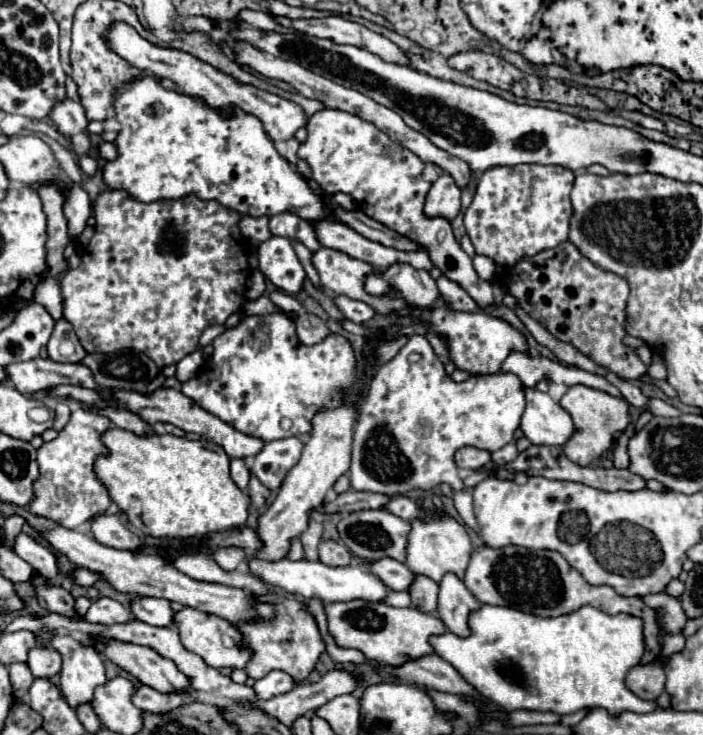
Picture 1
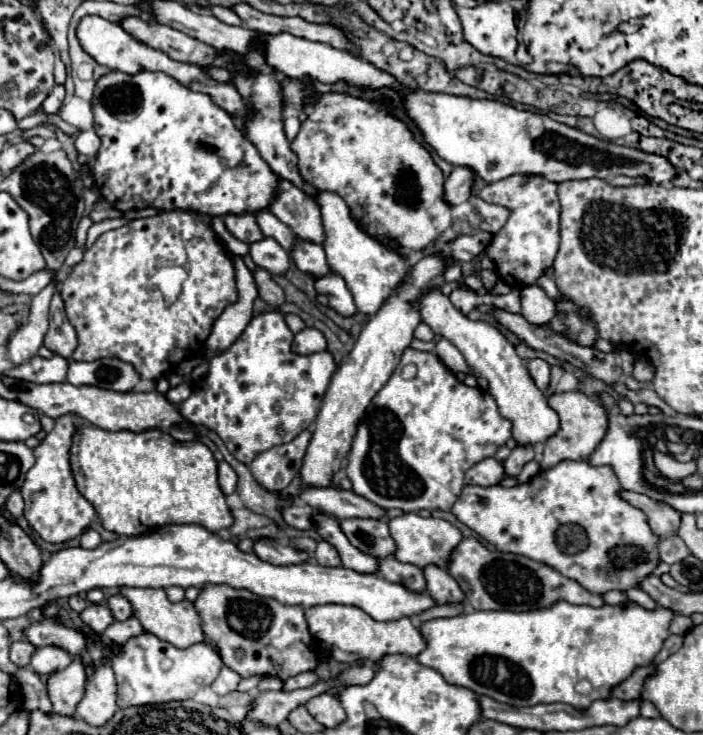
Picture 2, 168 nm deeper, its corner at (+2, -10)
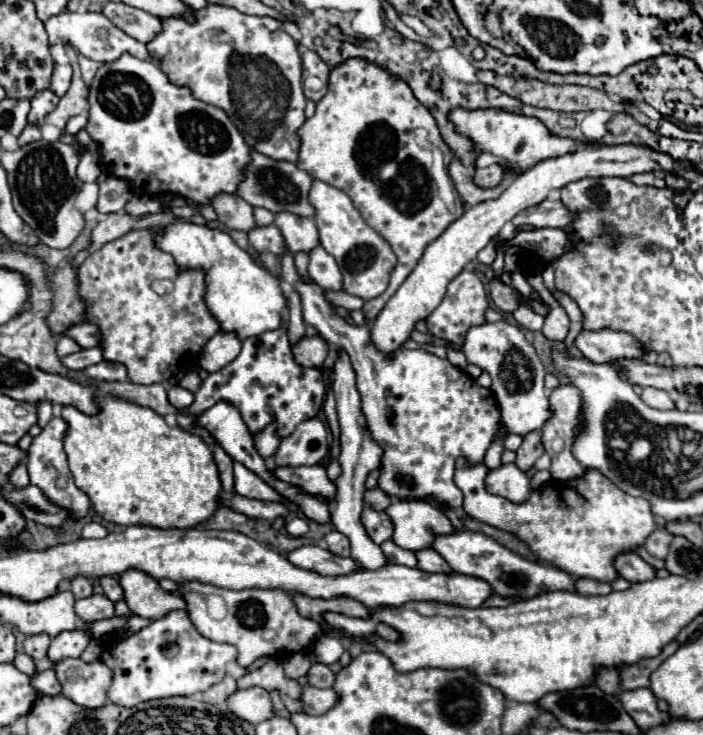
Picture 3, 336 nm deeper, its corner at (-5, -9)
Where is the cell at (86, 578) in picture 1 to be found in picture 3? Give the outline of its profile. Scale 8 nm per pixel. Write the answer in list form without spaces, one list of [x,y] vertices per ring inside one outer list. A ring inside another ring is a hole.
[[[124,571],[120,575],[120,585],[124,589],[124,601],[134,615],[160,619],[174,609],[186,609],[186,603],[180,595],[162,591],[156,579],[144,571]]]

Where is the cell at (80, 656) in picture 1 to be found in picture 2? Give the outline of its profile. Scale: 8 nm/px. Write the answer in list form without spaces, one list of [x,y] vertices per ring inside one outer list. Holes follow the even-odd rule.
[[[41,620],[37,624],[31,624],[25,630],[25,634],[27,634],[29,642],[35,644],[37,648],[57,646],[57,648],[63,648],[65,652],[69,652],[73,658],[79,656],[83,660],[83,664],[87,664],[87,676],[91,676],[91,672],[95,672],[95,668],[87,662],[87,642],[77,630],[57,624],[53,620]]]

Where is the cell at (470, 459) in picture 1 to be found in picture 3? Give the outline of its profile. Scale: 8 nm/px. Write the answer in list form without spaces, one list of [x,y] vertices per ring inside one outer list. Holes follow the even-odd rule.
[[[514,463],[490,471],[486,477],[486,489],[512,503],[524,503],[532,493],[530,479]]]

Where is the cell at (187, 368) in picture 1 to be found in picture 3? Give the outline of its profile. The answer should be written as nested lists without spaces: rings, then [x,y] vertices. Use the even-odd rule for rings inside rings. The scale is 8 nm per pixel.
[[[172,385],[172,387],[168,389],[168,401],[170,401],[176,409],[186,409],[186,407],[192,405],[194,393],[182,389],[180,385]]]

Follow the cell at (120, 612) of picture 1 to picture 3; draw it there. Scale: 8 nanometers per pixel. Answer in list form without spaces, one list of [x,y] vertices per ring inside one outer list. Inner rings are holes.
[[[92,593],[90,597],[76,599],[74,611],[76,611],[76,615],[82,621],[92,623],[92,621],[100,621],[100,619],[112,617],[114,615],[114,603],[110,603],[110,599],[106,599],[106,595]]]

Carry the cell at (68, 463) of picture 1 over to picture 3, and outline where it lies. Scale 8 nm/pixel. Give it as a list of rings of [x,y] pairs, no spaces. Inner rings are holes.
[[[52,417],[50,423],[42,429],[42,433],[38,437],[34,437],[34,441],[28,449],[28,475],[30,475],[30,483],[38,485],[50,501],[54,501],[56,505],[68,509],[74,519],[80,519],[88,513],[90,499],[84,491],[80,491],[74,485],[72,473],[68,469],[68,459],[66,459],[66,453],[64,453],[64,447],[62,447],[66,427],[68,425],[64,423],[62,417]]]

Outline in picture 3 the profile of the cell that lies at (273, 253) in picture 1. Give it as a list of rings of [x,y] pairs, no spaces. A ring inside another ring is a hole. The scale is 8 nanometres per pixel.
[[[266,225],[266,227],[254,227],[248,231],[248,241],[256,251],[268,249],[274,255],[282,255],[286,251],[284,239],[278,231],[276,225]]]

